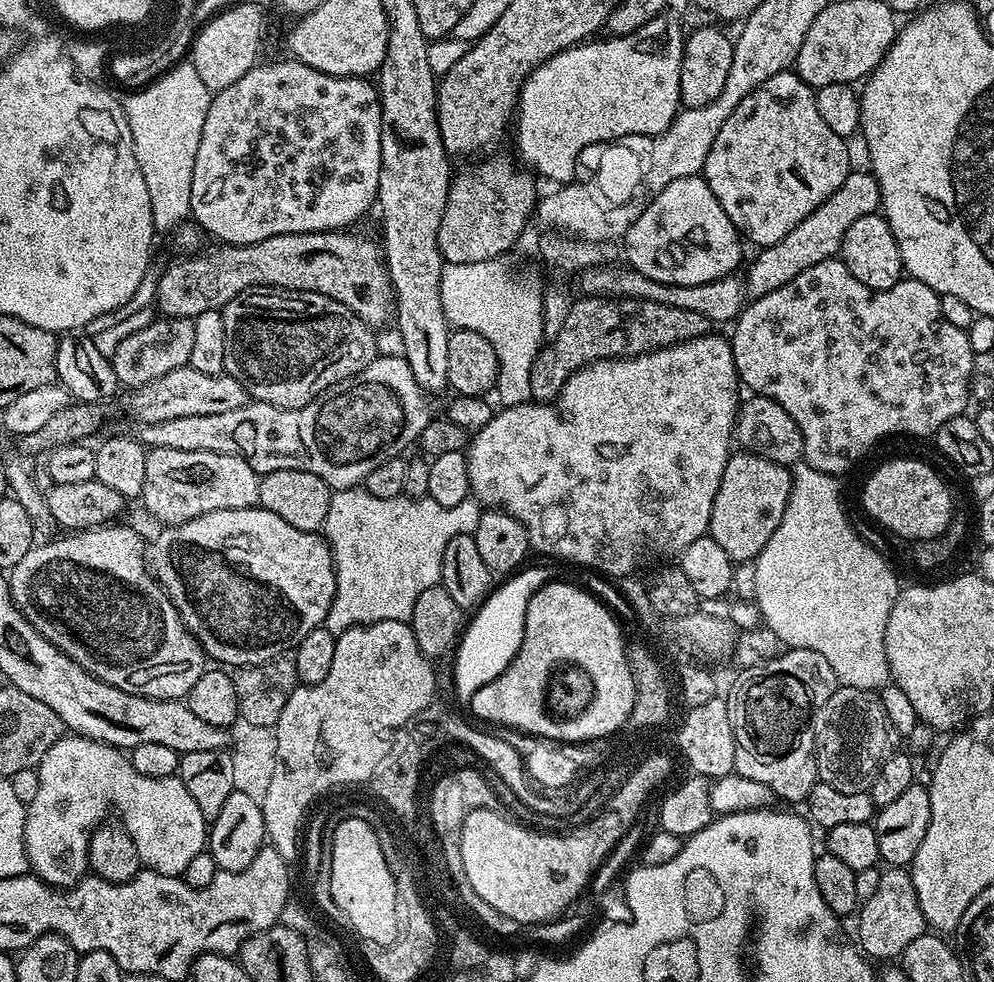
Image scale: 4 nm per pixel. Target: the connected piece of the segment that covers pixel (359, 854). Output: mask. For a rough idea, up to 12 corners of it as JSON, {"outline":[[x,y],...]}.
{"outline":[[360,818],[335,825],[328,887],[352,932],[386,942],[395,879]]}

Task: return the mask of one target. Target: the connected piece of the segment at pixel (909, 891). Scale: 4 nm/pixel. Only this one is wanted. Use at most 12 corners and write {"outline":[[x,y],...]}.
{"outline":[[881,871],[855,939],[873,961],[903,957],[926,923],[911,875]]}

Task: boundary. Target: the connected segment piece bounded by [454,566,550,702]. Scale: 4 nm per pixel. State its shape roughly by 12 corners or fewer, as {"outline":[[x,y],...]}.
{"outline":[[524,566],[493,587],[454,653],[470,702],[518,654],[526,606],[549,583]]}

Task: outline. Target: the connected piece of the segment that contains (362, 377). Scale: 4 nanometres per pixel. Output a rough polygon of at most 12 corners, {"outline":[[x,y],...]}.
{"outline":[[403,355],[301,408],[146,424],[148,448],[363,485],[430,413]]}

